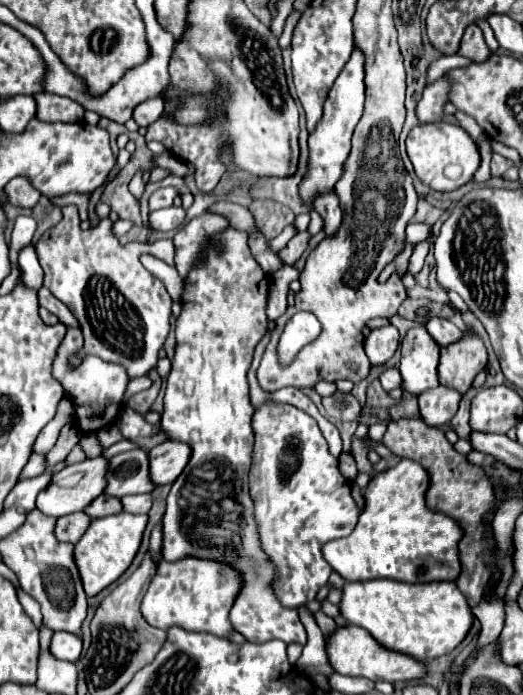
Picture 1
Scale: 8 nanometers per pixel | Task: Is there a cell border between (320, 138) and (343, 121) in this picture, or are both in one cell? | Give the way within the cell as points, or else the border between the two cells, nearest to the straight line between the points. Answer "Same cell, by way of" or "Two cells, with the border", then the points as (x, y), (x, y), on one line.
Same cell, by way of (332, 130)

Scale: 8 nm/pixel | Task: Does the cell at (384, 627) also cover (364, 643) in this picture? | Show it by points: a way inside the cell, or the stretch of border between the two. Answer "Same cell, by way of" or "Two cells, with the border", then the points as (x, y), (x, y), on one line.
Two cells, with the border (349, 624), (366, 629), (383, 647), (425, 663)

